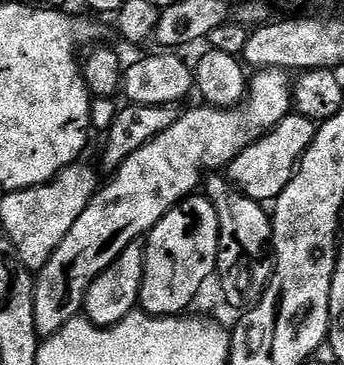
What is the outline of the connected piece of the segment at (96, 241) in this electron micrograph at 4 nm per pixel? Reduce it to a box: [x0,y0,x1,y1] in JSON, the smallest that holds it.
[33,70,293,336]

